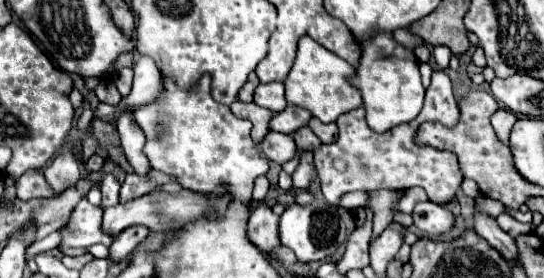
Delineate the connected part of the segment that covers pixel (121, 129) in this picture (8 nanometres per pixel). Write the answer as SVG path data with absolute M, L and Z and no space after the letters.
M130 107L128 111L124 111L118 117L116 129L118 129L118 137L120 137L120 147L122 147L128 163L132 165L134 173L140 177L146 177L152 171L152 167L142 151L144 143L146 143L146 135L142 129L138 129L138 123L134 123L134 107Z

